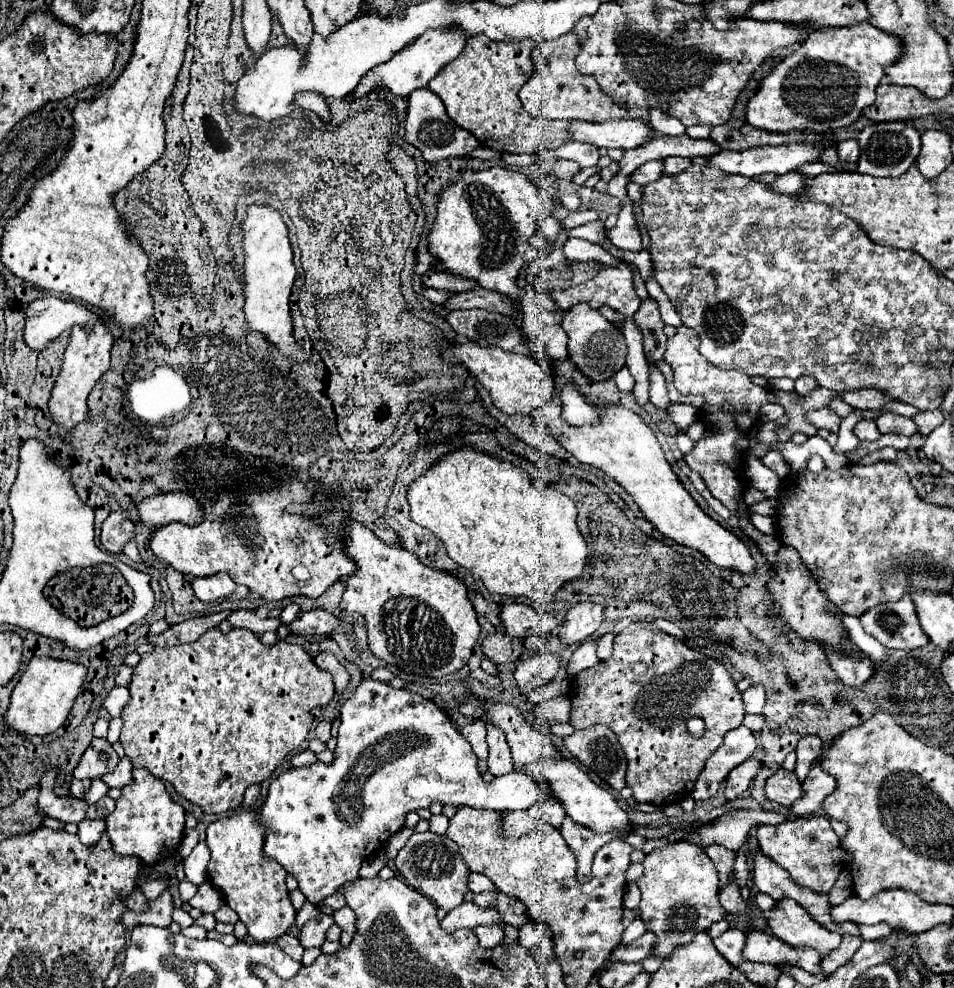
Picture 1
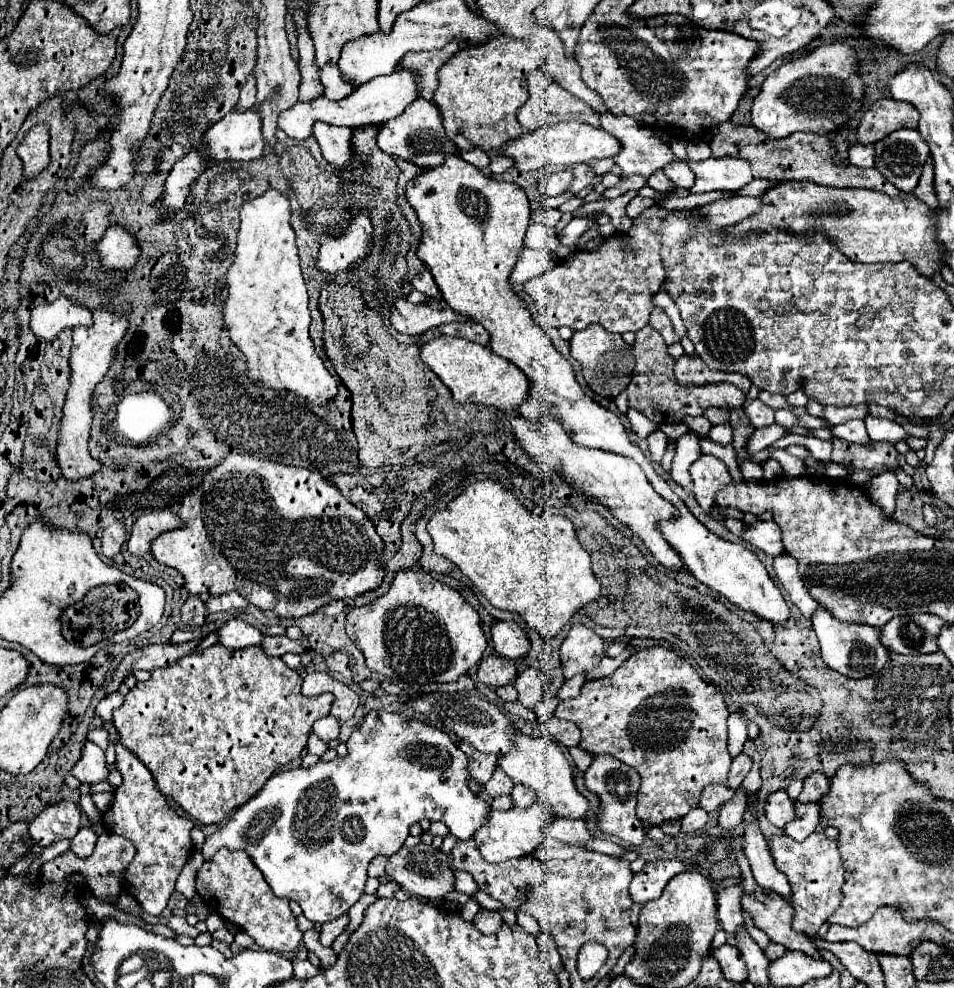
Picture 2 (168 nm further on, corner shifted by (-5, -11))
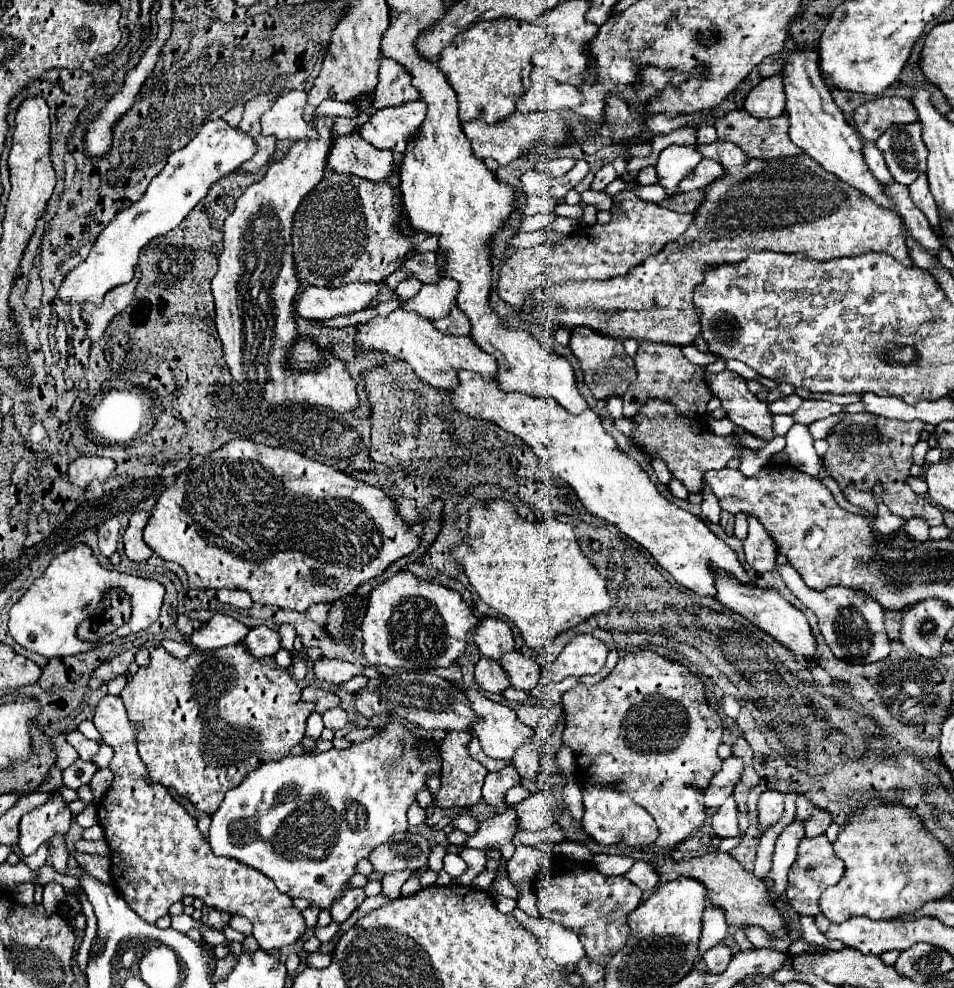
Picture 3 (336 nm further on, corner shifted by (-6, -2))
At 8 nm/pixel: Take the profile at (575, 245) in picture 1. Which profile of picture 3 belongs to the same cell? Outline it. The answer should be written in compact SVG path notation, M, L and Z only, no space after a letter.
M537 214L537 216L523 218L523 222L519 224L519 232L535 232L535 230L543 230L543 228L547 228L553 220L555 220L555 214Z

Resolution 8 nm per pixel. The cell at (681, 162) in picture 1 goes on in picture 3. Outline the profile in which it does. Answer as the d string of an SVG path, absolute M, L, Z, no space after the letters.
M647 166L647 168L641 168L639 174L637 174L637 182L639 184L655 184L657 182L657 170L655 166Z

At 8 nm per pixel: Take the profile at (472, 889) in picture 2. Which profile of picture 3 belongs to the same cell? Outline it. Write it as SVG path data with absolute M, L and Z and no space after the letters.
M447 854L445 860L443 860L443 864L445 864L443 870L445 870L451 878L457 878L457 876L461 876L461 874L467 870L465 860L463 860L461 856L457 856L457 854Z

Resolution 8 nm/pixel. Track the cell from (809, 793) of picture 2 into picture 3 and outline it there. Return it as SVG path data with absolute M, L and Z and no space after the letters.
M803 794L797 798L795 820L805 824L805 838L815 838L815 836L825 834L829 824L831 824L829 812L821 810L821 808L815 808Z

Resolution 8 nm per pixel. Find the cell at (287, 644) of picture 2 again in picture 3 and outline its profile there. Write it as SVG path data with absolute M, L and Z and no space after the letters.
M267 626L251 628L249 634L243 638L245 650L255 658L267 658L275 656L279 650L279 634Z

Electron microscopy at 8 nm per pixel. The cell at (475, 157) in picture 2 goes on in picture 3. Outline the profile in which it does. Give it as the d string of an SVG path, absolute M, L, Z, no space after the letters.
M555 110L549 114L539 114L539 112L513 112L509 114L505 120L497 122L497 124L485 124L485 122L463 122L461 128L467 136L467 140L471 142L475 154L479 158L495 158L501 166L507 166L511 160L519 158L521 152L529 150L531 146L535 146L539 142L539 138L543 138L545 134L551 134L555 140L563 140L567 136L567 120L575 118L571 110Z

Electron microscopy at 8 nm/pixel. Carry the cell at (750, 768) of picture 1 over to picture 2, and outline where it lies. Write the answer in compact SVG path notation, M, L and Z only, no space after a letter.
M740 787L734 797L722 807L720 811L720 817L718 817L718 823L724 827L724 829L734 829L736 825L742 823L742 815L744 815L744 809L748 805L748 795L744 791L744 787Z

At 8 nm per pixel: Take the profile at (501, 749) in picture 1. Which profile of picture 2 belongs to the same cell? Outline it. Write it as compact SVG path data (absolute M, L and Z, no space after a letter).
M500 767L494 769L492 779L484 785L484 789L486 789L486 793L488 793L490 797L496 797L496 795L508 795L508 793L512 791L512 787L514 787L514 783L510 783L508 775L506 775Z

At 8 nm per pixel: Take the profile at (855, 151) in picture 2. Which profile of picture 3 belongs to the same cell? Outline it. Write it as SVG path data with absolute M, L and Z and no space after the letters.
M865 142L863 144L863 156L865 156L865 162L869 166L869 170L875 174L875 178L881 182L881 184L893 184L893 176L891 172L887 170L887 164L885 164L885 158L881 154L881 150L875 146L875 142Z

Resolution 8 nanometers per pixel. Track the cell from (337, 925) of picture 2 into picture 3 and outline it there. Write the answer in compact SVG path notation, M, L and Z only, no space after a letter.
M351 888L347 892L343 892L331 906L331 916L333 916L333 922L341 924L345 922L357 908L359 904L365 900L365 888Z

